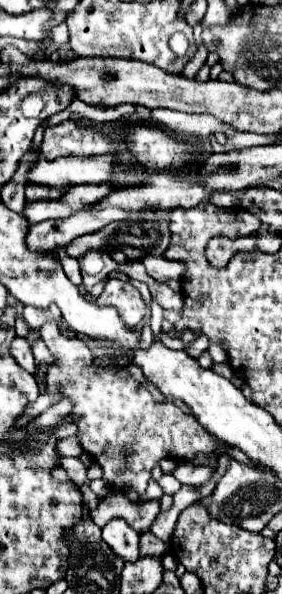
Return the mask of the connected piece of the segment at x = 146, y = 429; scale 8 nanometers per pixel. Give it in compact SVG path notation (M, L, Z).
M57 321L45 323L39 329L39 335L57 359L57 363L49 367L47 391L55 393L57 389L61 389L63 395L73 401L73 413L83 415L83 419L77 423L79 439L83 443L83 449L89 455L93 455L93 459L103 467L103 481L107 485L119 487L121 491L137 491L141 493L141 501L143 501L147 483L151 479L151 469L159 463L159 459L171 457L171 459L181 459L181 461L193 461L195 455L199 453L213 453L213 437L203 427L199 427L195 417L185 415L171 401L155 403L151 393L143 385L139 385L129 375L127 369L117 373L117 371L105 371L105 369L93 367L93 355L87 349L87 345L77 335L63 335L59 331Z

